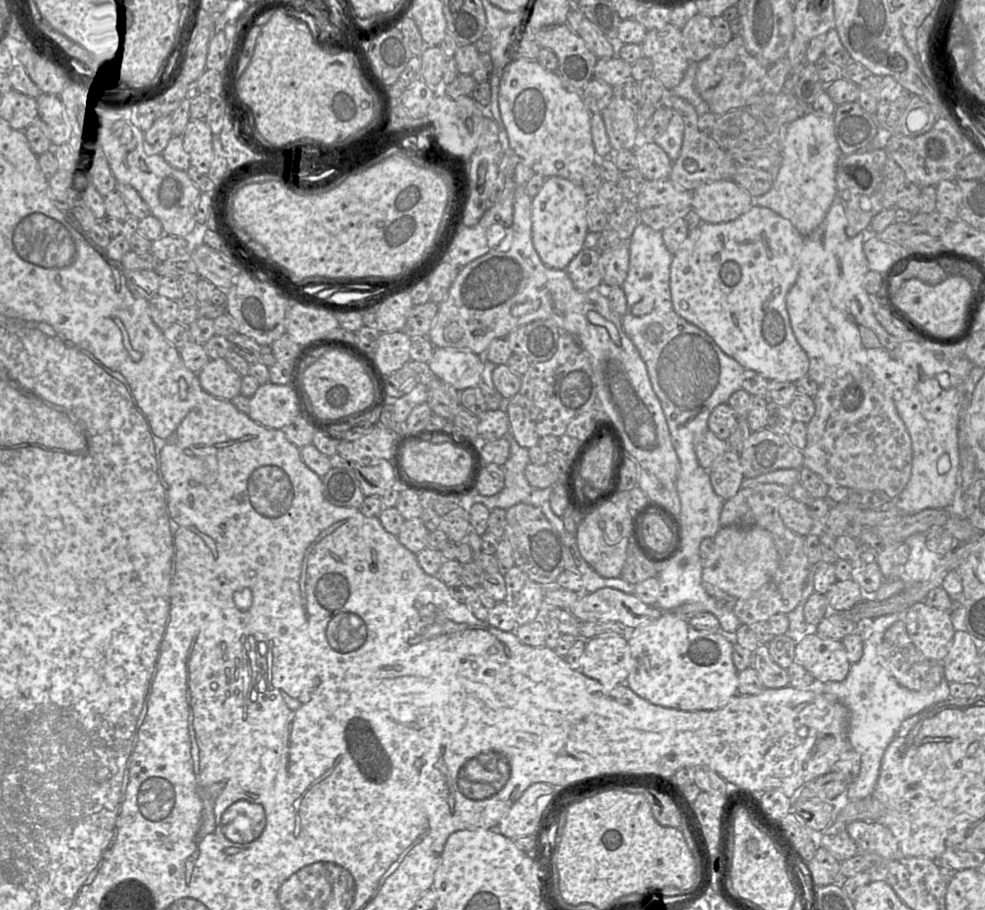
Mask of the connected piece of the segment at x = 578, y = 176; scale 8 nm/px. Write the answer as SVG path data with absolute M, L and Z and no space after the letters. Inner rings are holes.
M514 59L505 67L498 104L510 148L535 174L545 178L561 177L580 183L586 171L599 161L591 133L591 112L581 93L568 89L556 72L544 68L537 59Z

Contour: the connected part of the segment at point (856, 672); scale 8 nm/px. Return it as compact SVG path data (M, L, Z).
M894 613L875 618L873 634L863 641L863 655L858 662L851 664L845 680L817 684L822 693L836 698L848 709L849 748L854 749L861 757L860 772L848 784L844 800L860 800L872 795L884 753L904 720L950 698L949 682L946 679L932 690L912 691L901 686L882 664L881 643L884 633L902 617L902 613Z

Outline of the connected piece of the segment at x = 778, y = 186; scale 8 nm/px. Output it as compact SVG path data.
M807 112L786 126L782 163L773 186L766 194L752 197L752 206L769 208L790 221L802 236L807 236L825 219L836 197L836 171L842 156L833 116Z

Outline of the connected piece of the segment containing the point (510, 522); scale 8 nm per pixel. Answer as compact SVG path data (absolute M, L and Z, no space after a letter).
M519 503L506 510L505 531L501 539L509 541L515 566L526 573L532 581L543 587L556 584L577 594L584 593L580 576L565 570L562 537L540 508Z

